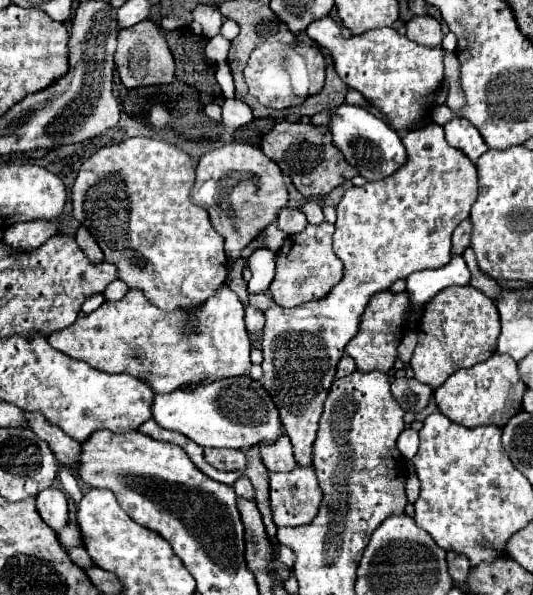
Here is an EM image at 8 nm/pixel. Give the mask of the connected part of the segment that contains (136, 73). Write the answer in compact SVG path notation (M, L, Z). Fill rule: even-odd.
M143 21L133 27L119 31L119 45L115 51L115 65L119 69L121 81L127 89L171 83L175 73L175 61L169 51L169 45L161 33L161 27L153 21Z

